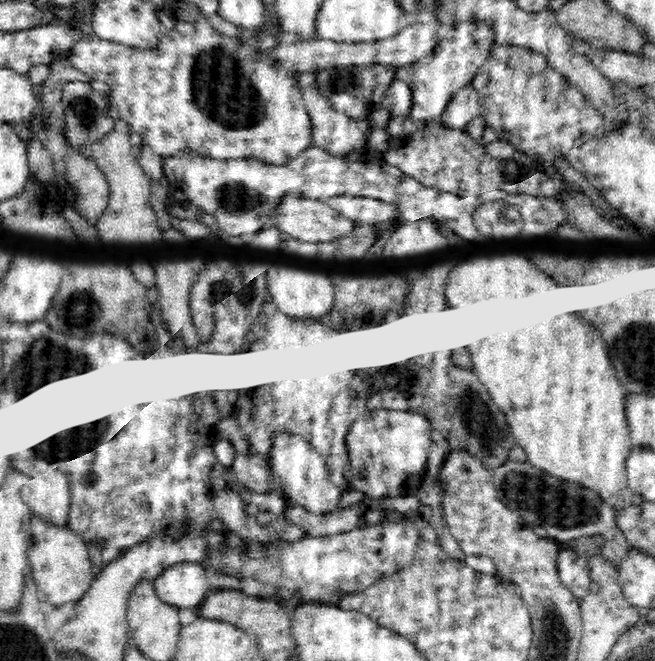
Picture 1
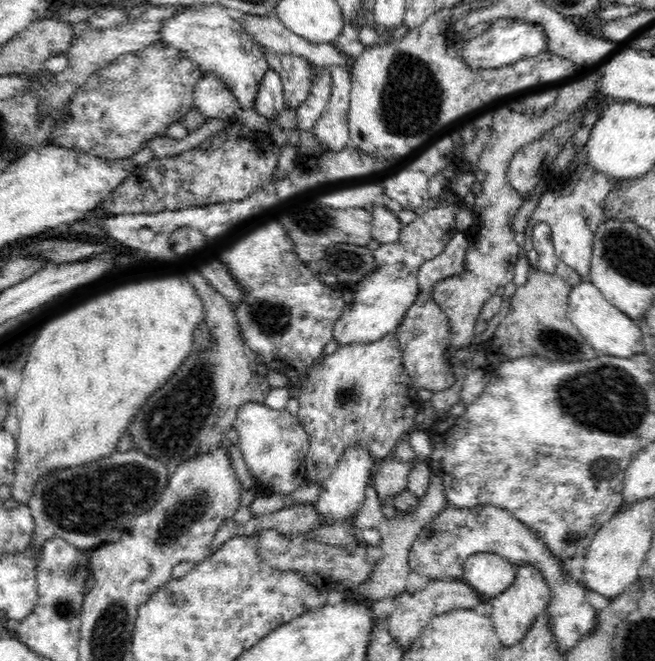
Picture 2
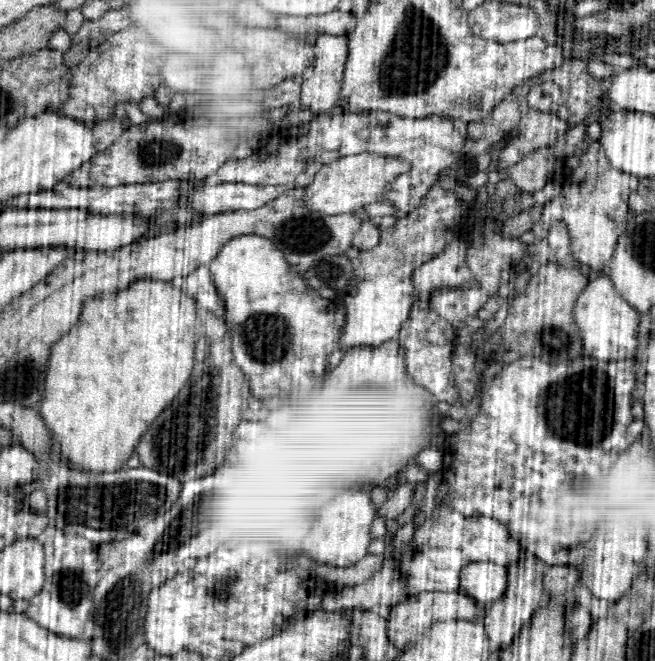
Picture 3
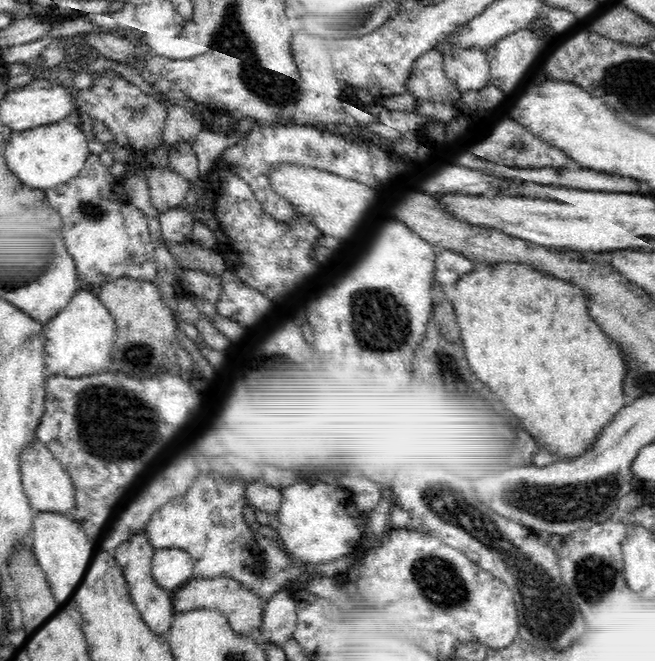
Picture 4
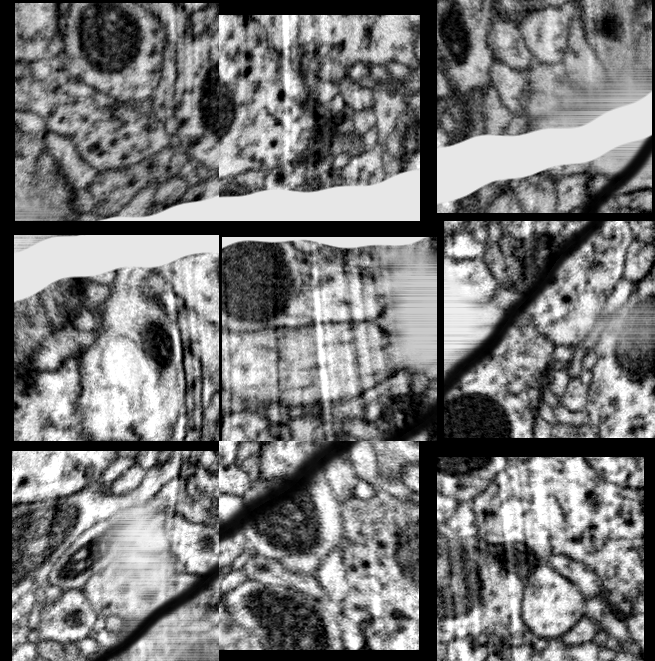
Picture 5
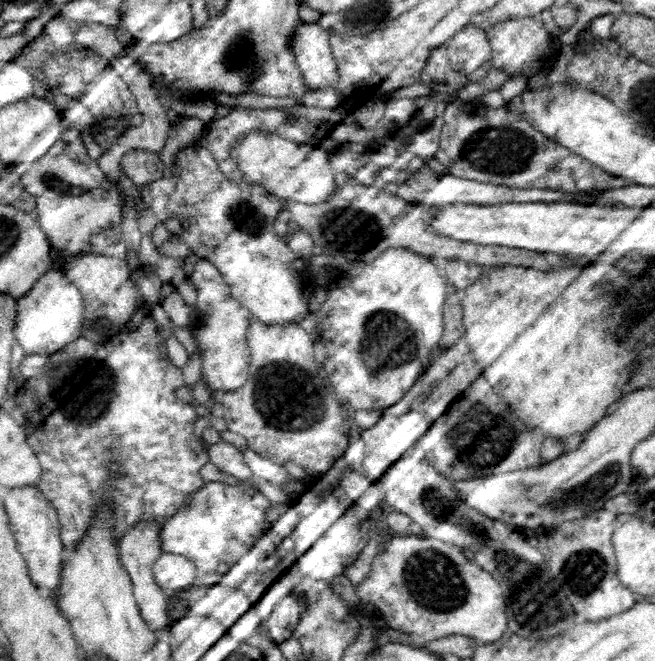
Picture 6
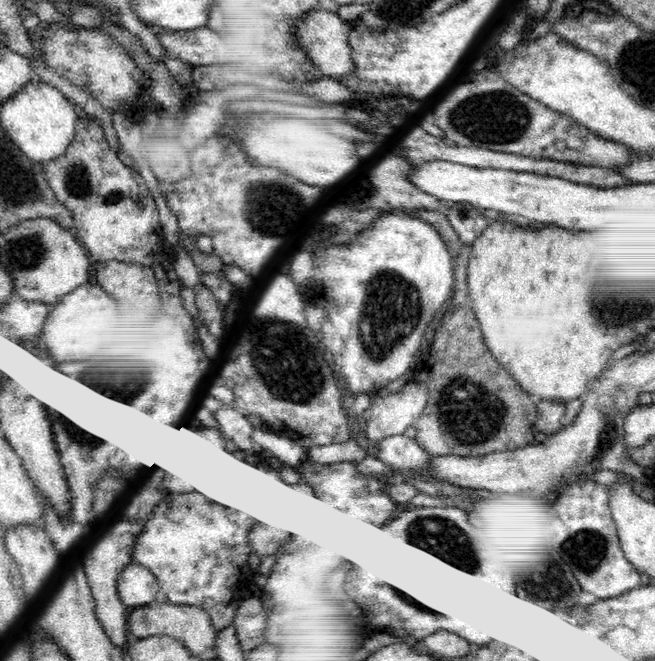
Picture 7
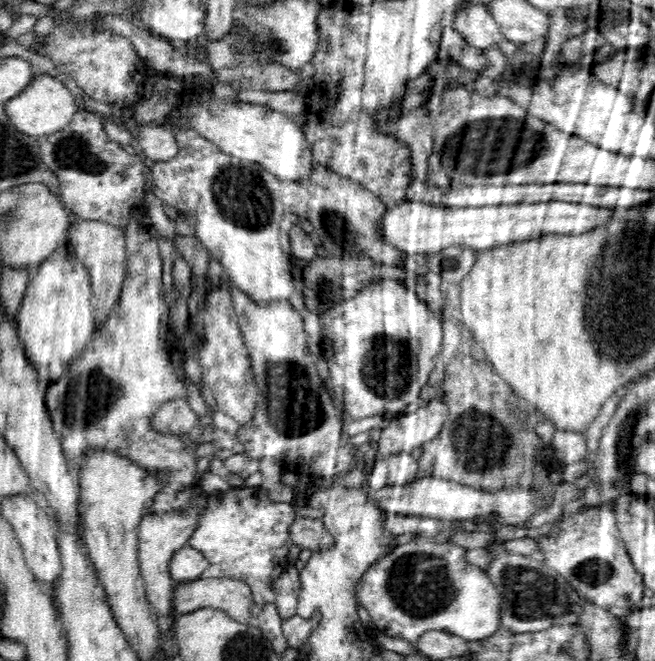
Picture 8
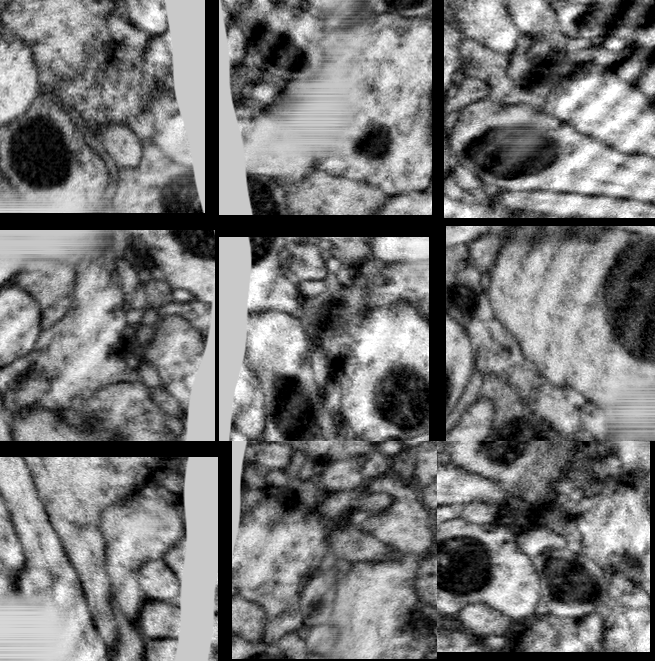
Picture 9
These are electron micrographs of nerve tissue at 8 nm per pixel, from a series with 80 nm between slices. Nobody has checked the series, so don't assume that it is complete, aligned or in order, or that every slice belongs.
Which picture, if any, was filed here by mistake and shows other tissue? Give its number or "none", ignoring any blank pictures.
5

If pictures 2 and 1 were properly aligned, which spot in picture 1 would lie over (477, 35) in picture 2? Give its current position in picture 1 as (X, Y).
(150, 14)

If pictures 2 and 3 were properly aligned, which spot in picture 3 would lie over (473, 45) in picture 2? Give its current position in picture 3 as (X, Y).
(484, 16)

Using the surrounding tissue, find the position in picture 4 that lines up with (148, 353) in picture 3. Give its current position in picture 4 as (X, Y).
(509, 347)

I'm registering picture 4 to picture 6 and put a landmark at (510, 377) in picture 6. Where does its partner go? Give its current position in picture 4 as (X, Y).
(514, 372)

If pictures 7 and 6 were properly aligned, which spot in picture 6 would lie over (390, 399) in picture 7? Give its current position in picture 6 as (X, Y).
(395, 419)

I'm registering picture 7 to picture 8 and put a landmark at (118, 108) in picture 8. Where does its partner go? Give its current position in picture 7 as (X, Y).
(122, 110)

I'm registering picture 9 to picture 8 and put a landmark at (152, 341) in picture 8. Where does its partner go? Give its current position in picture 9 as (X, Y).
(99, 346)

